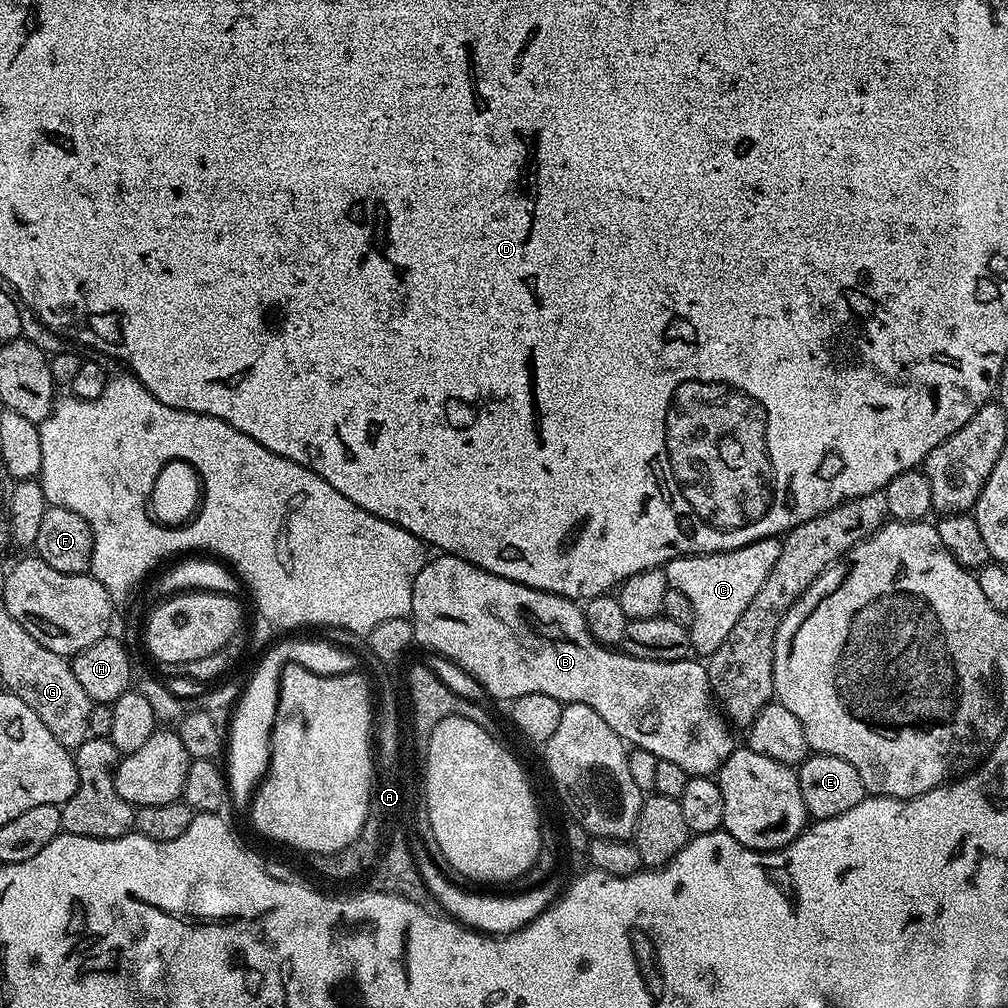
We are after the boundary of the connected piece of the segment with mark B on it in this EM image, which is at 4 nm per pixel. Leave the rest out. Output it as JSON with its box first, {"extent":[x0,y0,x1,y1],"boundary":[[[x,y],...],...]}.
{"extent":[410,554,734,777],"boundary":[[[436,554],[424,565],[424,568],[418,574],[418,578],[414,578],[410,619],[412,634],[417,645],[421,644],[422,647],[429,648],[430,651],[437,652],[438,655],[445,656],[448,660],[453,660],[462,671],[469,672],[496,700],[511,702],[522,698],[522,694],[550,694],[550,698],[560,701],[563,705],[585,704],[593,708],[604,719],[606,726],[610,726],[610,730],[617,732],[621,740],[627,742],[632,748],[650,750],[650,754],[654,754],[659,760],[675,762],[677,766],[682,766],[682,770],[688,772],[689,777],[712,776],[719,773],[720,768],[726,762],[726,758],[732,752],[734,741],[732,741],[731,734],[728,733],[729,725],[722,719],[721,709],[712,695],[707,667],[699,659],[689,658],[687,660],[675,660],[674,662],[654,662],[646,658],[631,656],[622,650],[613,650],[609,645],[602,644],[592,637],[592,631],[586,626],[583,607],[577,601],[567,600],[565,596],[559,596],[553,592],[543,592],[537,588],[531,588],[525,584],[502,578],[498,574],[490,574],[457,556]]]}

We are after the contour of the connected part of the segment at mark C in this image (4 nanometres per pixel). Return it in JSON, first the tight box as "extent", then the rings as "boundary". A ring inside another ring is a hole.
{"extent":[663,536,781,658],"boundary":[[[775,536],[755,540],[729,552],[707,552],[701,556],[679,556],[663,565],[668,586],[686,594],[694,606],[694,622],[690,629],[692,647],[701,657],[707,658],[726,642],[726,634],[734,630],[734,622],[742,618],[742,610],[754,602],[754,594],[762,590],[774,562],[778,562],[781,541]]]}

